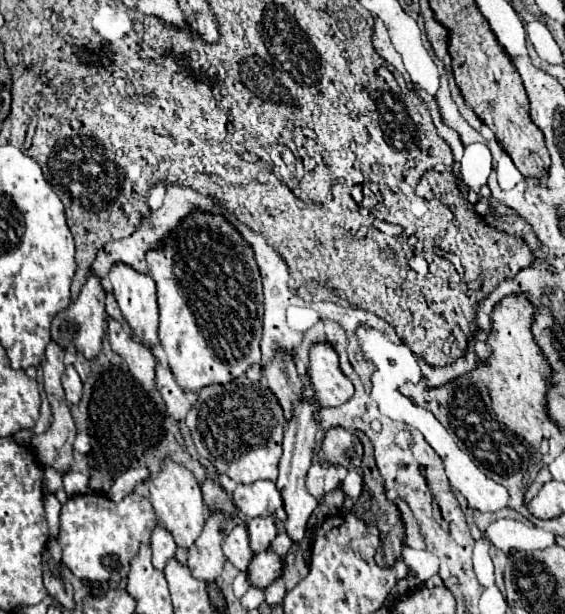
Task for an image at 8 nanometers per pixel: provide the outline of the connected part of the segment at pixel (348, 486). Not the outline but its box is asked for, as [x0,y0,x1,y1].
[341,468,363,500]

